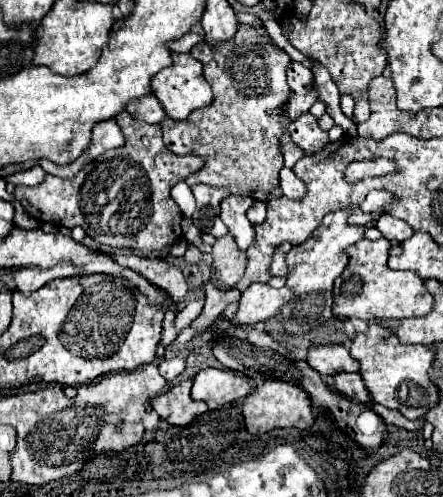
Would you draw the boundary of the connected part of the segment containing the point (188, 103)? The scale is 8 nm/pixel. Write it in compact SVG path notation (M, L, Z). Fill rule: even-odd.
M173 54L171 58L173 58L173 64L153 76L151 92L159 98L161 106L171 118L185 120L193 110L209 106L213 100L213 94L211 94L211 86L203 78L203 64L199 60L195 60L191 54Z

